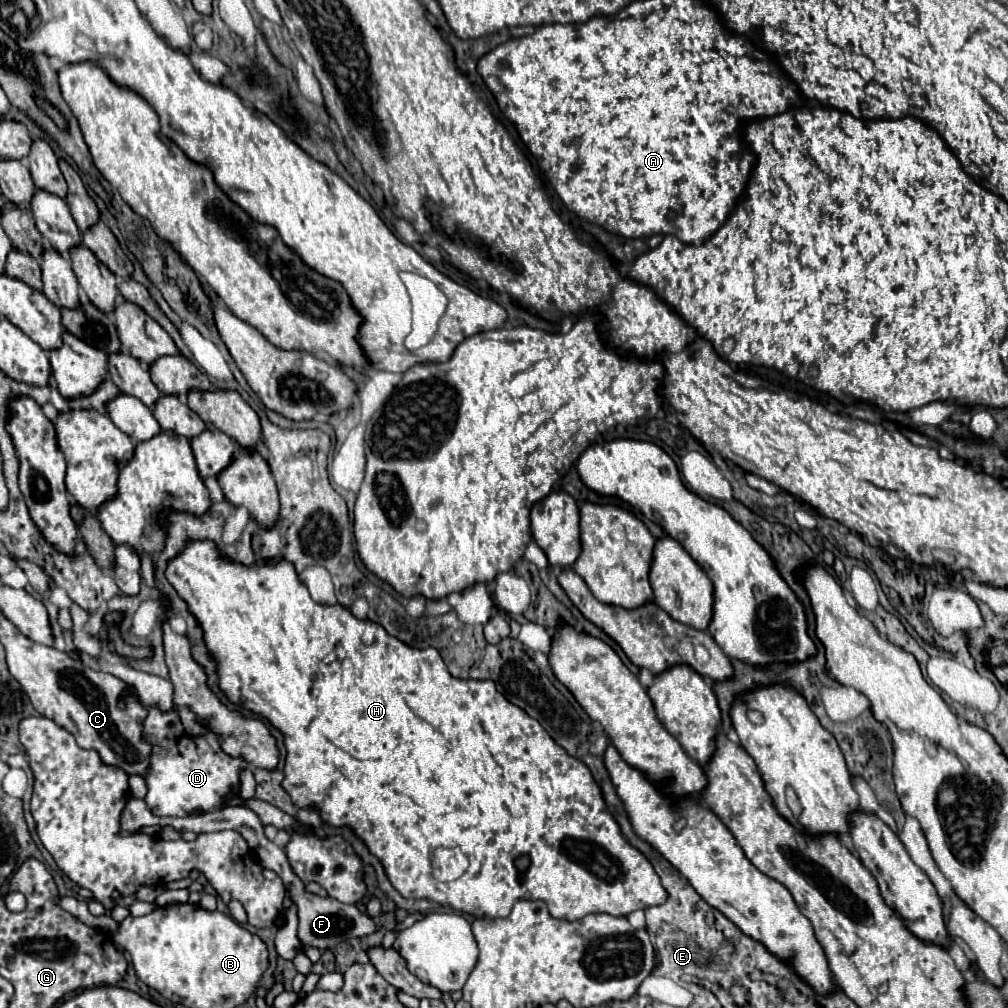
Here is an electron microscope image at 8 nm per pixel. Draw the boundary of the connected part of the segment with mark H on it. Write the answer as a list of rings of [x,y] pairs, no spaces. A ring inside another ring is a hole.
[[[189,540],[189,542],[185,544],[183,552],[177,554],[175,558],[171,558],[171,560],[167,562],[165,576],[167,576],[169,584],[177,590],[177,594],[187,602],[189,612],[197,618],[197,622],[199,622],[199,626],[201,626],[201,630],[203,630],[205,646],[207,646],[209,654],[213,654],[213,660],[217,662],[217,678],[219,678],[219,688],[223,690],[223,694],[229,698],[229,702],[241,704],[243,708],[247,708],[247,710],[251,710],[251,712],[255,712],[255,714],[267,718],[267,720],[283,734],[283,744],[285,744],[285,748],[287,748],[287,758],[285,758],[285,768],[283,768],[285,778],[283,778],[283,784],[281,784],[281,786],[283,786],[285,792],[291,796],[291,802],[293,802],[297,808],[317,808],[317,810],[321,812],[323,822],[329,824],[329,826],[335,826],[335,828],[349,826],[349,828],[353,830],[353,834],[355,834],[357,838],[361,838],[361,840],[367,844],[369,852],[381,860],[389,882],[393,884],[393,888],[395,888],[401,896],[405,896],[405,898],[425,898],[425,900],[431,900],[431,902],[437,902],[437,904],[451,906],[453,910],[471,914],[471,916],[475,916],[475,918],[507,918],[507,916],[511,914],[511,908],[513,908],[515,902],[519,902],[519,900],[541,900],[541,902],[547,904],[549,914],[551,914],[553,918],[561,918],[561,920],[581,920],[583,916],[593,914],[593,912],[605,912],[605,914],[611,914],[611,916],[627,916],[627,914],[631,914],[631,912],[635,912],[635,910],[645,910],[645,908],[649,908],[649,906],[659,906],[659,904],[663,904],[663,902],[667,900],[665,888],[661,886],[661,878],[659,878],[657,872],[653,870],[651,862],[649,862],[637,848],[633,848],[633,846],[625,840],[625,836],[621,834],[621,828],[619,828],[619,824],[615,822],[615,818],[611,816],[611,812],[607,810],[607,804],[605,804],[605,800],[603,800],[601,788],[599,788],[599,784],[595,782],[595,778],[591,776],[591,770],[589,770],[581,760],[569,756],[561,746],[557,746],[557,744],[553,742],[553,738],[547,734],[547,730],[545,730],[535,718],[527,716],[525,710],[521,710],[519,706],[511,704],[501,692],[497,692],[493,680],[471,680],[471,678],[469,678],[469,680],[459,680],[459,678],[453,678],[453,676],[449,674],[449,670],[447,670],[447,666],[445,666],[445,662],[443,662],[443,658],[439,656],[439,652],[437,652],[435,648],[425,648],[425,650],[411,648],[411,646],[407,646],[405,642],[397,640],[395,636],[387,634],[385,628],[383,628],[381,624],[375,624],[375,622],[371,622],[371,620],[359,620],[359,618],[355,618],[355,616],[353,616],[345,606],[341,606],[341,604],[317,604],[317,602],[311,598],[307,586],[299,580],[299,574],[295,572],[295,566],[293,566],[291,562],[287,562],[287,560],[279,560],[279,562],[265,562],[265,560],[263,560],[263,562],[255,562],[253,566],[243,566],[243,564],[237,564],[237,562],[233,562],[231,558],[223,556],[223,554],[219,552],[217,544],[211,542],[211,540],[197,540],[197,542]],[[453,846],[459,846],[461,852],[469,858],[469,868],[465,870],[465,874],[463,874],[461,878],[457,878],[457,880],[453,880],[453,882],[439,882],[439,880],[435,880],[435,876],[433,876],[433,860],[431,860],[431,858],[433,858],[433,850],[435,850],[435,848],[453,848]],[[523,854],[529,854],[529,856],[531,856],[531,866],[529,866],[529,870],[527,870],[525,882],[521,884],[521,882],[519,882],[519,872],[517,872],[517,868],[515,868],[515,860],[517,860],[519,856],[523,856]]]

